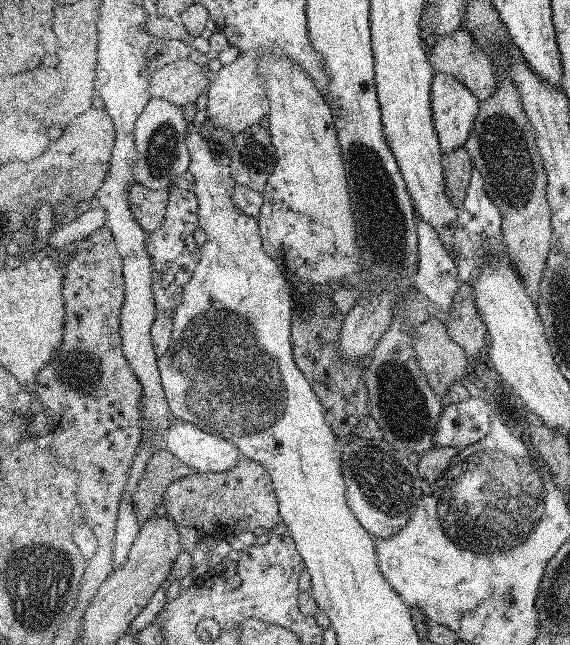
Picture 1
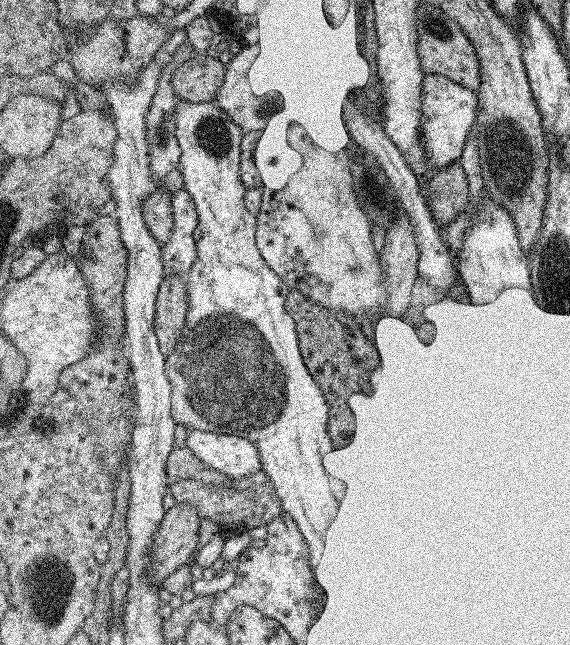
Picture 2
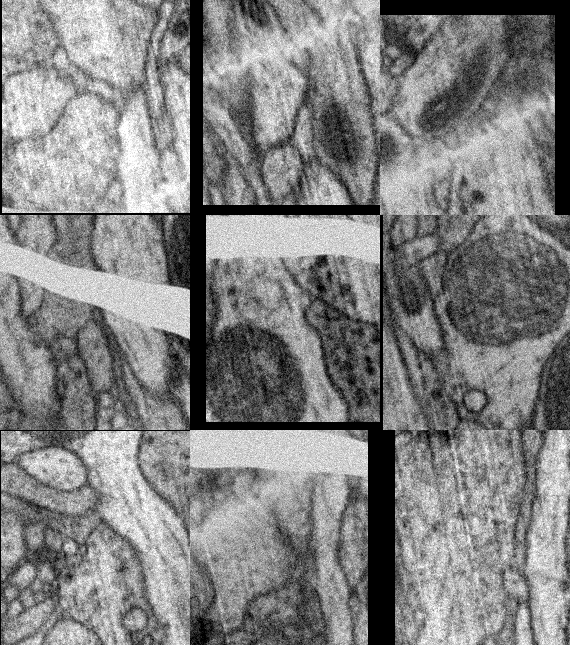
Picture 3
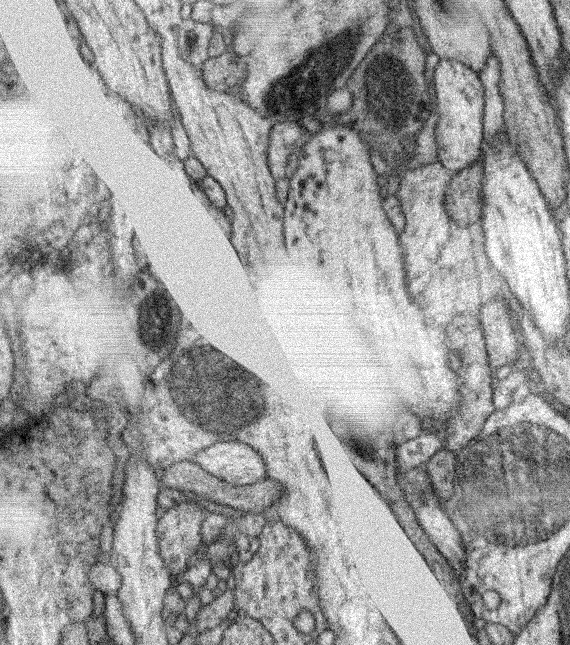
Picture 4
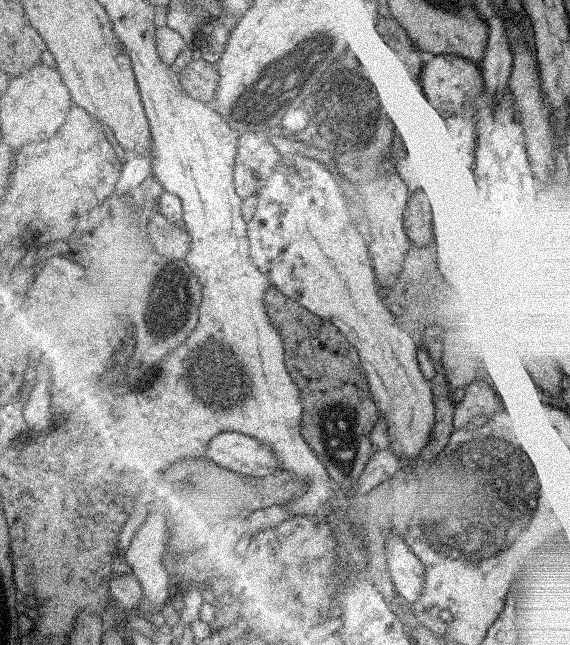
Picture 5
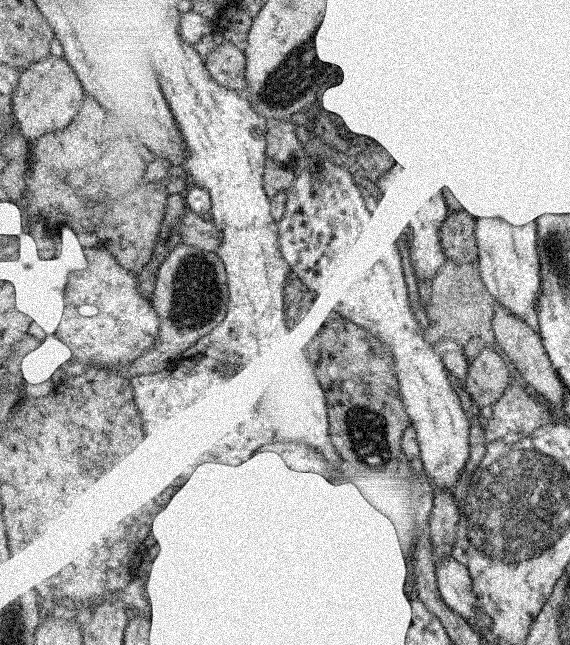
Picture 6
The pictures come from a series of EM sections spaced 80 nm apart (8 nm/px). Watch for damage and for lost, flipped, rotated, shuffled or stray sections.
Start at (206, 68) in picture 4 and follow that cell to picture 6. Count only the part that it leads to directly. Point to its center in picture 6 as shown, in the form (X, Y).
(228, 65)

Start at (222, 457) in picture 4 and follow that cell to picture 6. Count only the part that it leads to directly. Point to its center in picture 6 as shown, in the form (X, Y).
(295, 462)

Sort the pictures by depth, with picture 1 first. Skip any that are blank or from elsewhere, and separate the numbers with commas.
1, 2, 3, 4, 5, 6

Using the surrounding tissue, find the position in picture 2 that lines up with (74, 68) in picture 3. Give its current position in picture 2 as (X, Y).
(78, 86)

